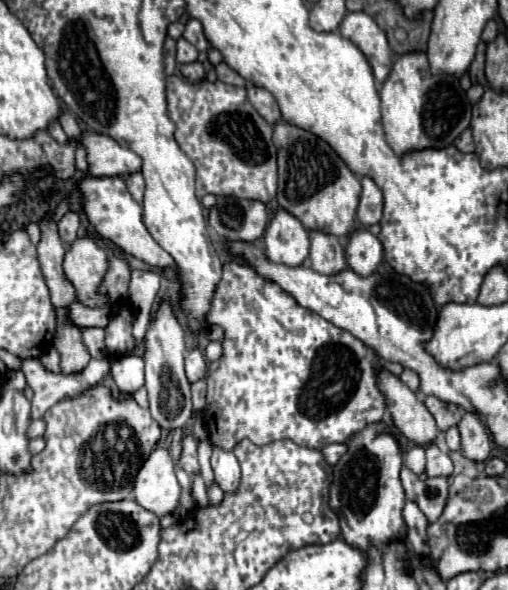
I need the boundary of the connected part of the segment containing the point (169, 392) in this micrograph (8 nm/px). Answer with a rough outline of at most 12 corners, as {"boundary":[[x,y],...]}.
{"boundary":[[163,302],[145,334],[153,420],[175,430],[193,416],[183,370],[185,330]]}

